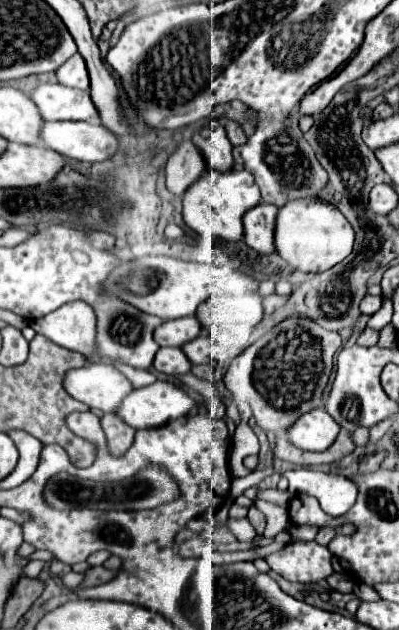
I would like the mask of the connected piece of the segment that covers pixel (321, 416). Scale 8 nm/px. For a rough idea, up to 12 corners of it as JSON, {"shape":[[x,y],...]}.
{"shape":[[313,409],[287,431],[305,451],[325,451],[335,443],[337,421]]}

